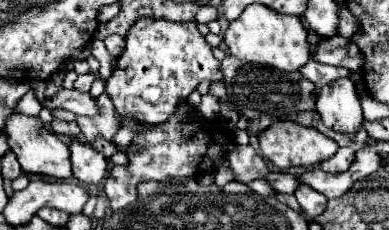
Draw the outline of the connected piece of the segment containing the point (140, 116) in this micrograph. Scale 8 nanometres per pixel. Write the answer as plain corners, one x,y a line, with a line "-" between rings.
138,18
126,34
124,52
116,60
116,68
106,82
106,92
120,116
130,116
138,122
164,122
176,110
178,102
188,98
202,80
222,80
220,62
212,56
210,46
198,32
196,22
170,22
156,18

